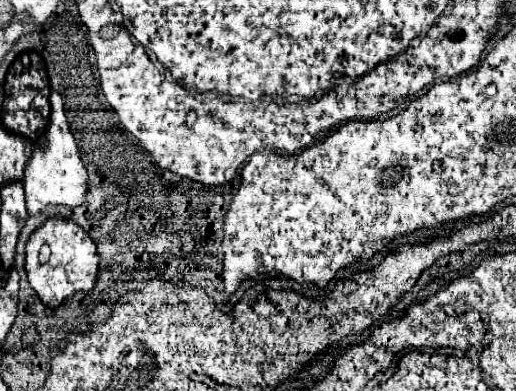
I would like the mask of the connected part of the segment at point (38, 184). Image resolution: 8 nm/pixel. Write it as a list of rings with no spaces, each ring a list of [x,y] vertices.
[[[51,91],[49,103],[51,103],[49,125],[47,125],[43,137],[33,145],[33,155],[25,167],[23,187],[25,187],[29,215],[37,215],[37,213],[45,211],[45,207],[49,207],[49,205],[67,205],[67,207],[75,209],[87,201],[87,191],[89,191],[87,169],[81,163],[81,155],[77,149],[75,137],[69,131],[61,95],[57,91]]]

